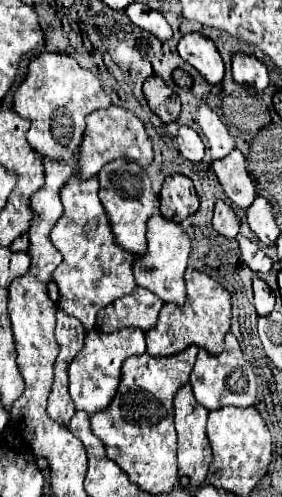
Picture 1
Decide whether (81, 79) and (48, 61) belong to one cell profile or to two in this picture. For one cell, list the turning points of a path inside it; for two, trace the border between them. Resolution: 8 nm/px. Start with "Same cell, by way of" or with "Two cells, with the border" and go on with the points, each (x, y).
Same cell, by way of (61, 76)

